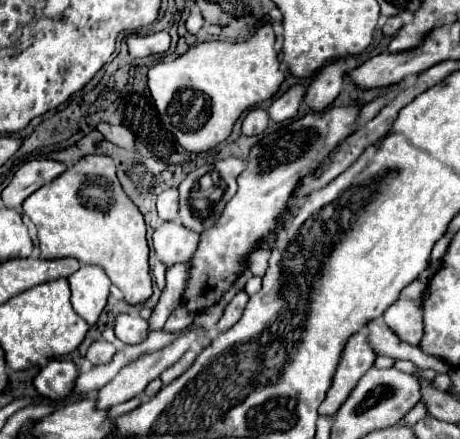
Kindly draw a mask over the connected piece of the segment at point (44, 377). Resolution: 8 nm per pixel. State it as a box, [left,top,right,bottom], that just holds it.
[34,360,78,400]

